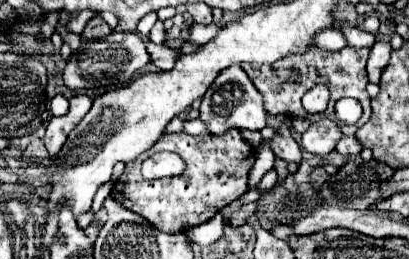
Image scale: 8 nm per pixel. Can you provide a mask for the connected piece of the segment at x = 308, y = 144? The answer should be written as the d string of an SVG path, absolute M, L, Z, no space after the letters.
M319 119L303 133L301 145L313 155L327 155L335 149L335 143L341 139L339 125L331 119Z

